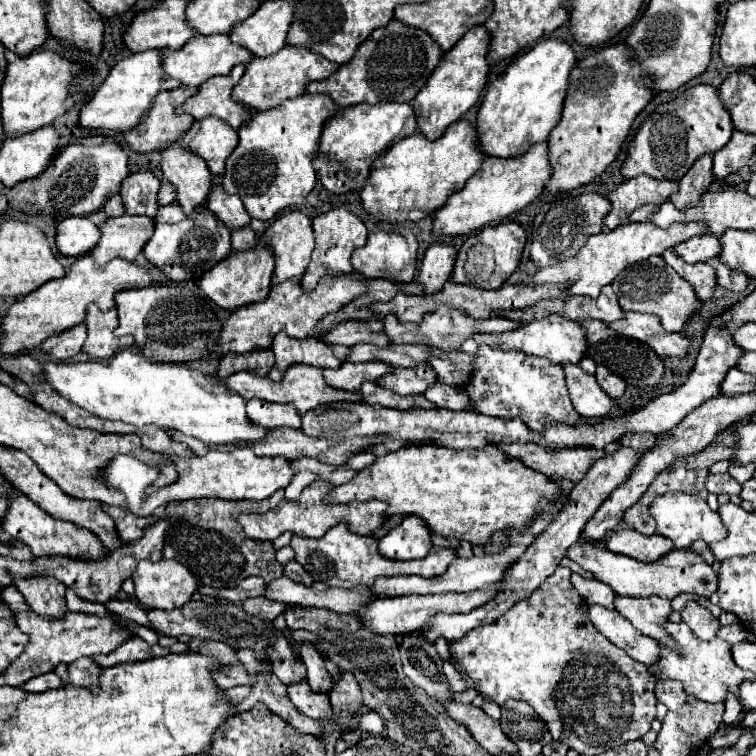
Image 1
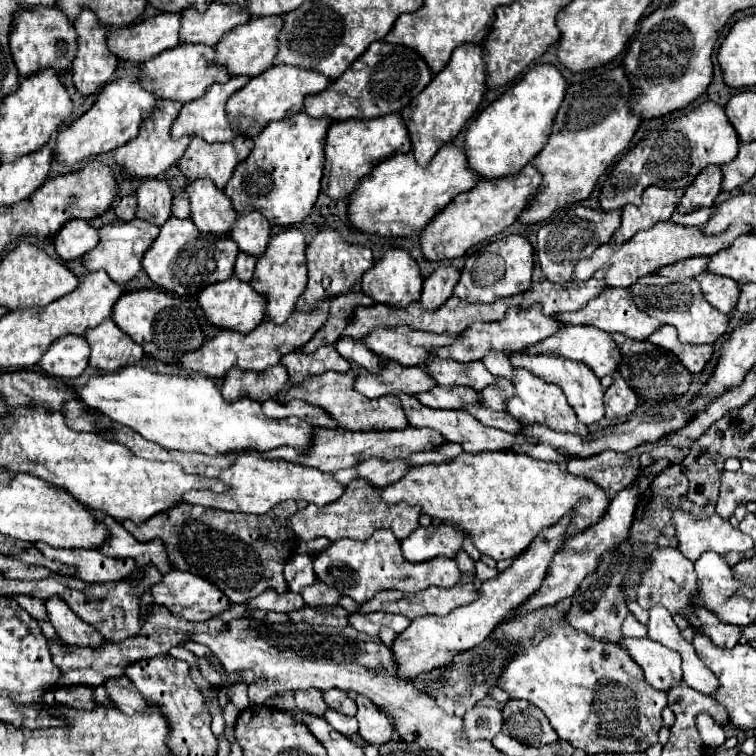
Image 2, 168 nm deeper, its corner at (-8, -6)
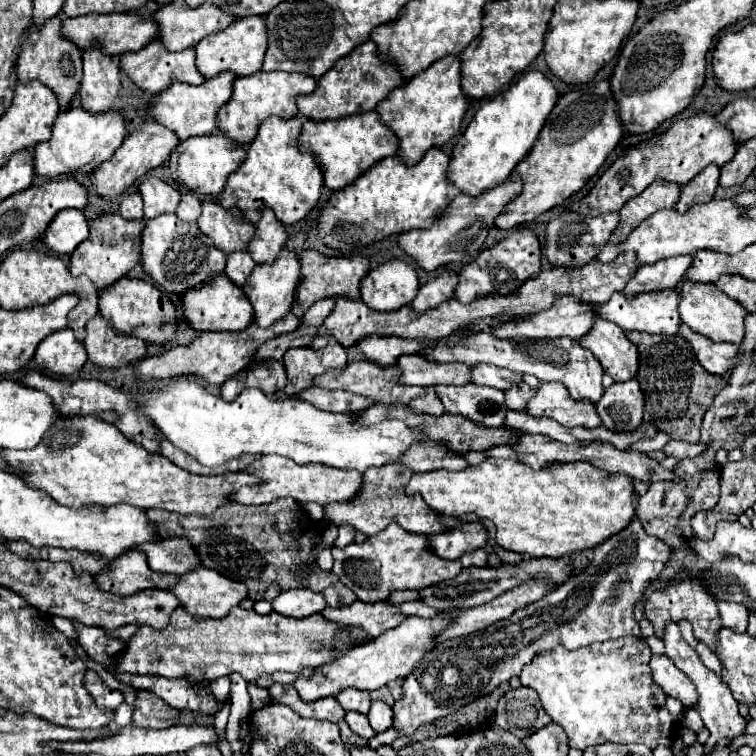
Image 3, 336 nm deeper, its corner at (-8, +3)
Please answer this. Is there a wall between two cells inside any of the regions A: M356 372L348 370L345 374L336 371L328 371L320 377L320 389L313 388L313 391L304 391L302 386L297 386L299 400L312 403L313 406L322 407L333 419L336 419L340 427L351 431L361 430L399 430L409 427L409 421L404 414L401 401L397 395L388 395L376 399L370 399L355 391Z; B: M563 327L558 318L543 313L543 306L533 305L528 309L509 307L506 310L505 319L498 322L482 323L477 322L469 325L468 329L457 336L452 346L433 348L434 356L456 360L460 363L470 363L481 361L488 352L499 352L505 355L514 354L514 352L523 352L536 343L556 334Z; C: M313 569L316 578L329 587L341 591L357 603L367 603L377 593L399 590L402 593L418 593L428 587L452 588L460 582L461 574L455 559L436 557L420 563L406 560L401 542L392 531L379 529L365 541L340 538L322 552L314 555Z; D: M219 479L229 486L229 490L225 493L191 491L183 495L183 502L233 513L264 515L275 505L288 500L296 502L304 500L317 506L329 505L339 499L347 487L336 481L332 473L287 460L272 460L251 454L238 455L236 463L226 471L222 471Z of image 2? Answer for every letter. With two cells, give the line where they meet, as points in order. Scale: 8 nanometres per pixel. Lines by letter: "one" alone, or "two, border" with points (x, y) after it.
A: one
B: one
C: one
D: one

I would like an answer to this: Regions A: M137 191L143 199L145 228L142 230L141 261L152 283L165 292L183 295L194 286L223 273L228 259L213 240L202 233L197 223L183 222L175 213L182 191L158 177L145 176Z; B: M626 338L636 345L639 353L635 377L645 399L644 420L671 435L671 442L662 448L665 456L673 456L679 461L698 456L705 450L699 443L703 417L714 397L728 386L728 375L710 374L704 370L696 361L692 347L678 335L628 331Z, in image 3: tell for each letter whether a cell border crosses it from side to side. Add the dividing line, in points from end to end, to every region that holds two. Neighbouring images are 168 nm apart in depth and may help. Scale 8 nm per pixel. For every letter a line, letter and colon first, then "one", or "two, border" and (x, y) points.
A: two, border (174, 213), (161, 213), (145, 221)
B: two, border (671, 439), (685, 441), (698, 443)

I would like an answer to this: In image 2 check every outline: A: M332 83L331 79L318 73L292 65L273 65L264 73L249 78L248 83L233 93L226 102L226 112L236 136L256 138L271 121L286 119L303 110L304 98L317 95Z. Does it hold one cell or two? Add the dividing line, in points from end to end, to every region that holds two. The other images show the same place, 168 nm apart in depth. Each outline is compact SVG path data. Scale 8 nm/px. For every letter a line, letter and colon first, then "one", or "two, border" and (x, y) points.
A: one

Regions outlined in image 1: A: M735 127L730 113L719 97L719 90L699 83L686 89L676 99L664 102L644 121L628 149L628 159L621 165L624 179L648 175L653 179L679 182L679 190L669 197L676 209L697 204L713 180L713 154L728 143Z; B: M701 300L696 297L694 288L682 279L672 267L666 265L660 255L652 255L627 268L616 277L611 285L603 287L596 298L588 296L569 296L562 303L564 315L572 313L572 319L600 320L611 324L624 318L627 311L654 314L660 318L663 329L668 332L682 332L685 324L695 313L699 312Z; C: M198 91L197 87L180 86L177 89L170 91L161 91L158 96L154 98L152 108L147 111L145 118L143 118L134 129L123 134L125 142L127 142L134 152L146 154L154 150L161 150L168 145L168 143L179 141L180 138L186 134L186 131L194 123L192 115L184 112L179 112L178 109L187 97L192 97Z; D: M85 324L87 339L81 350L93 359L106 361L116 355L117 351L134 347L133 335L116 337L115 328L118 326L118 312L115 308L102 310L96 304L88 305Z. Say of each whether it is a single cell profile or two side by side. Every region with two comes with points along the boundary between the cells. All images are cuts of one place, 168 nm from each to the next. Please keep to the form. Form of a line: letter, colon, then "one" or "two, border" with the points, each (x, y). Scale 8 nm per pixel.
A: two, border (712, 155), (709, 153), (701, 155), (679, 181)
B: two, border (611, 285), (611, 289), (617, 298), (617, 303), (625, 311)
C: one
D: one

